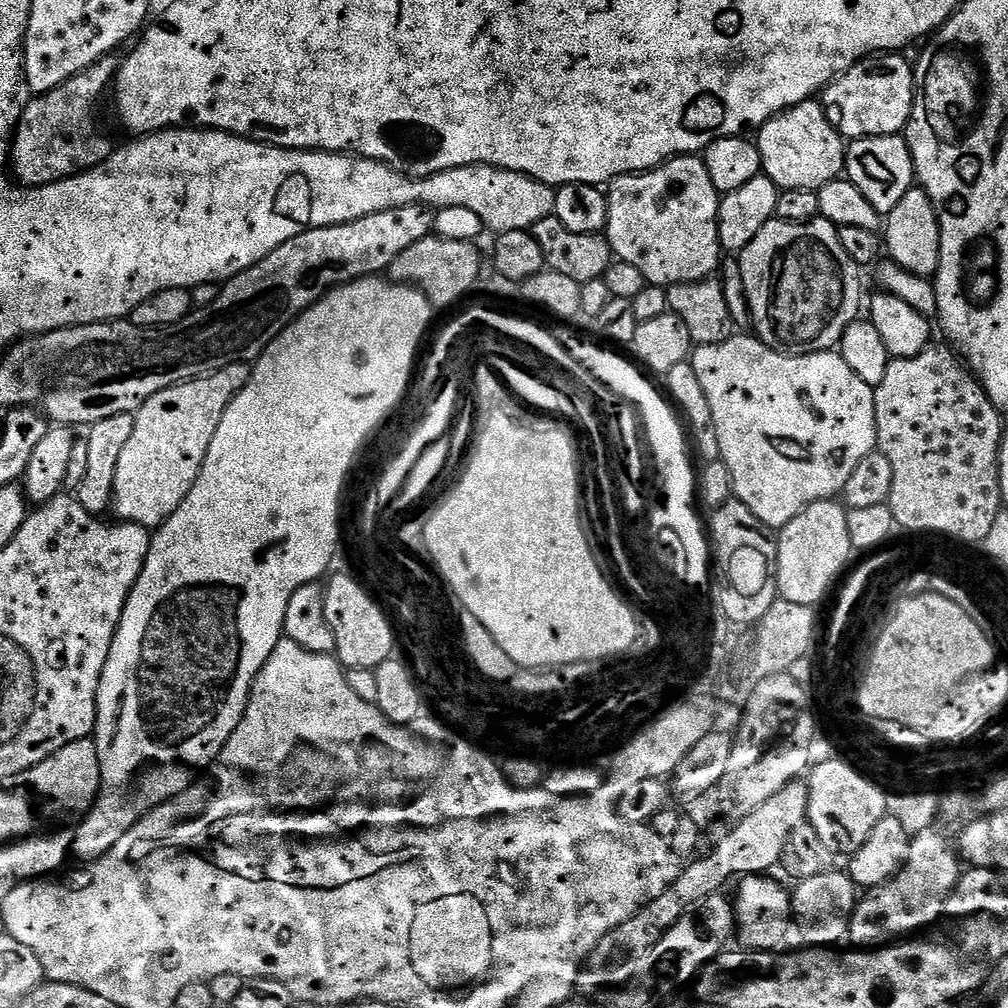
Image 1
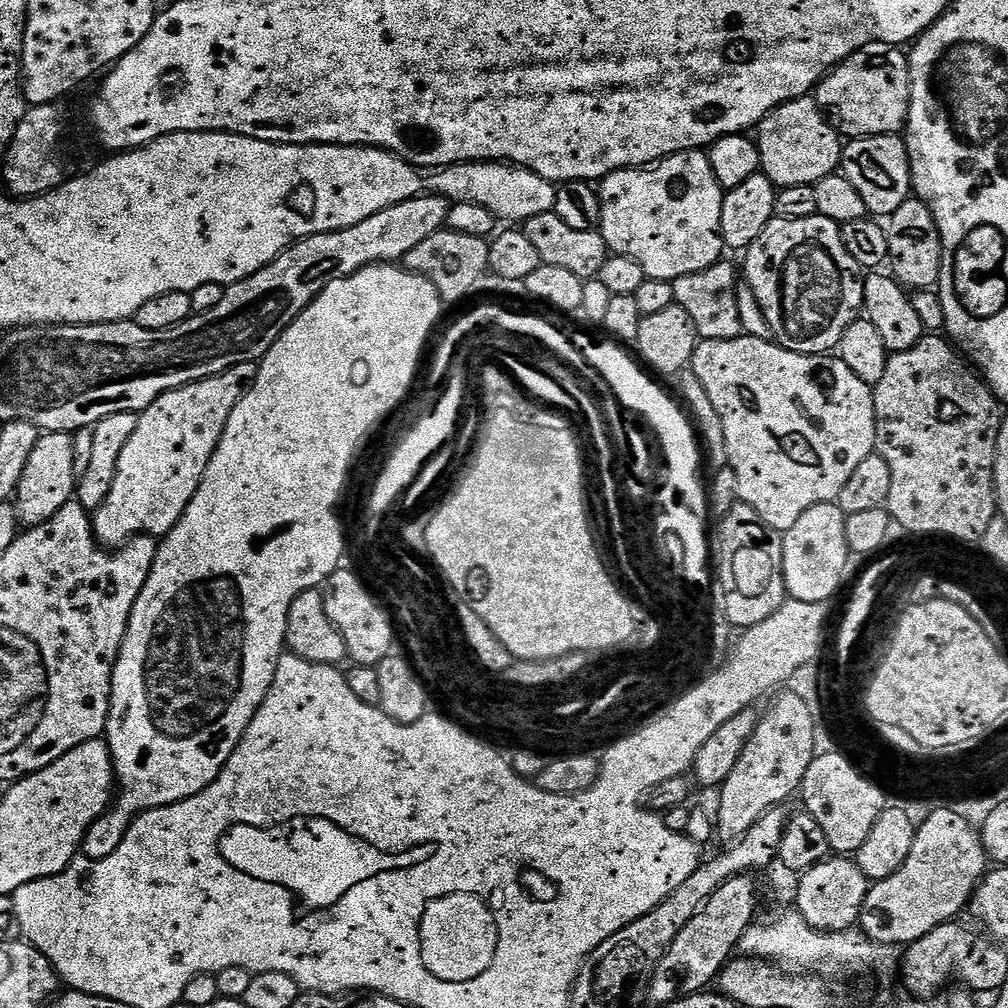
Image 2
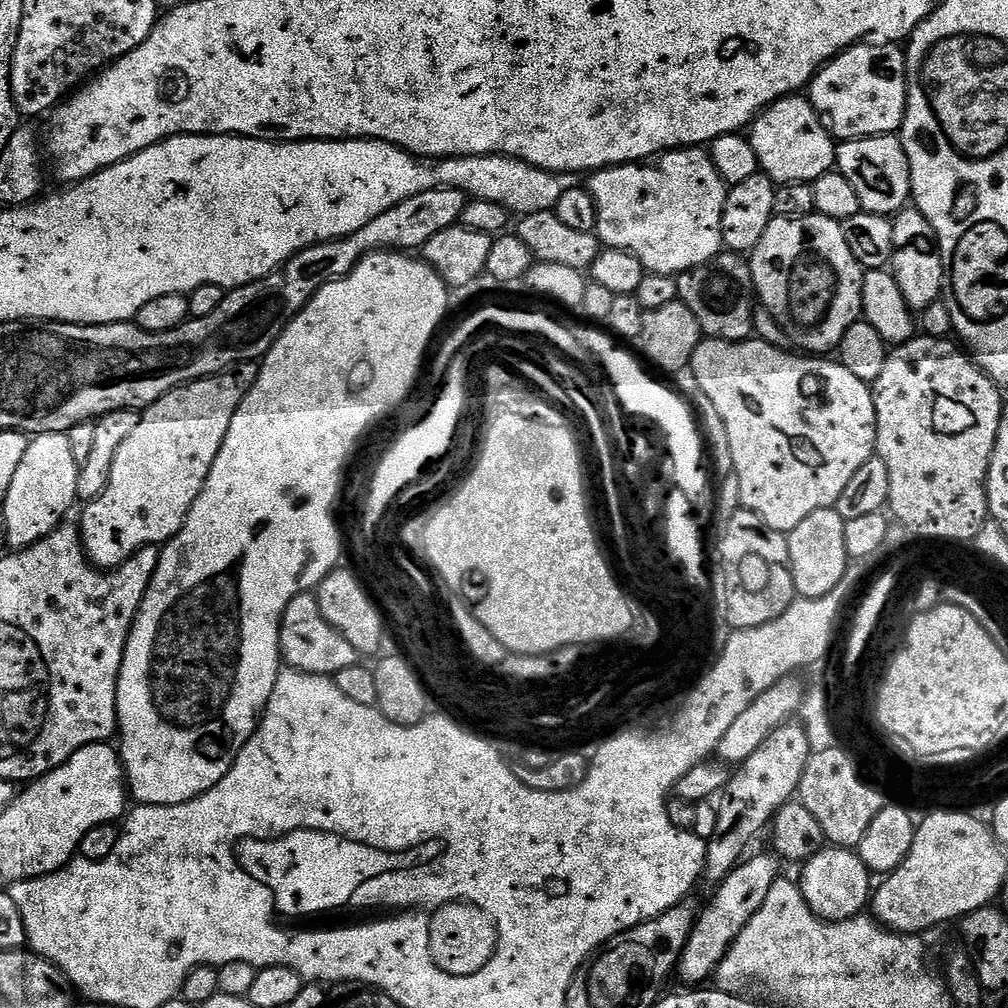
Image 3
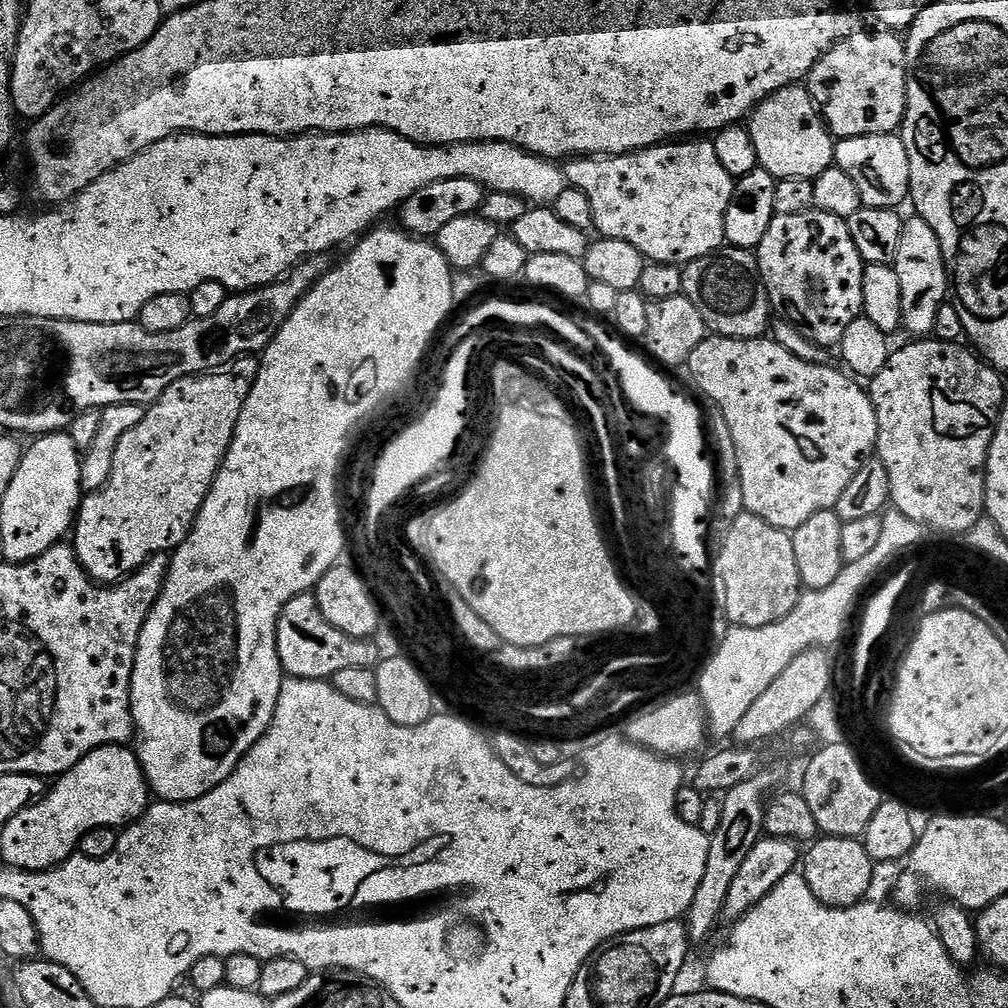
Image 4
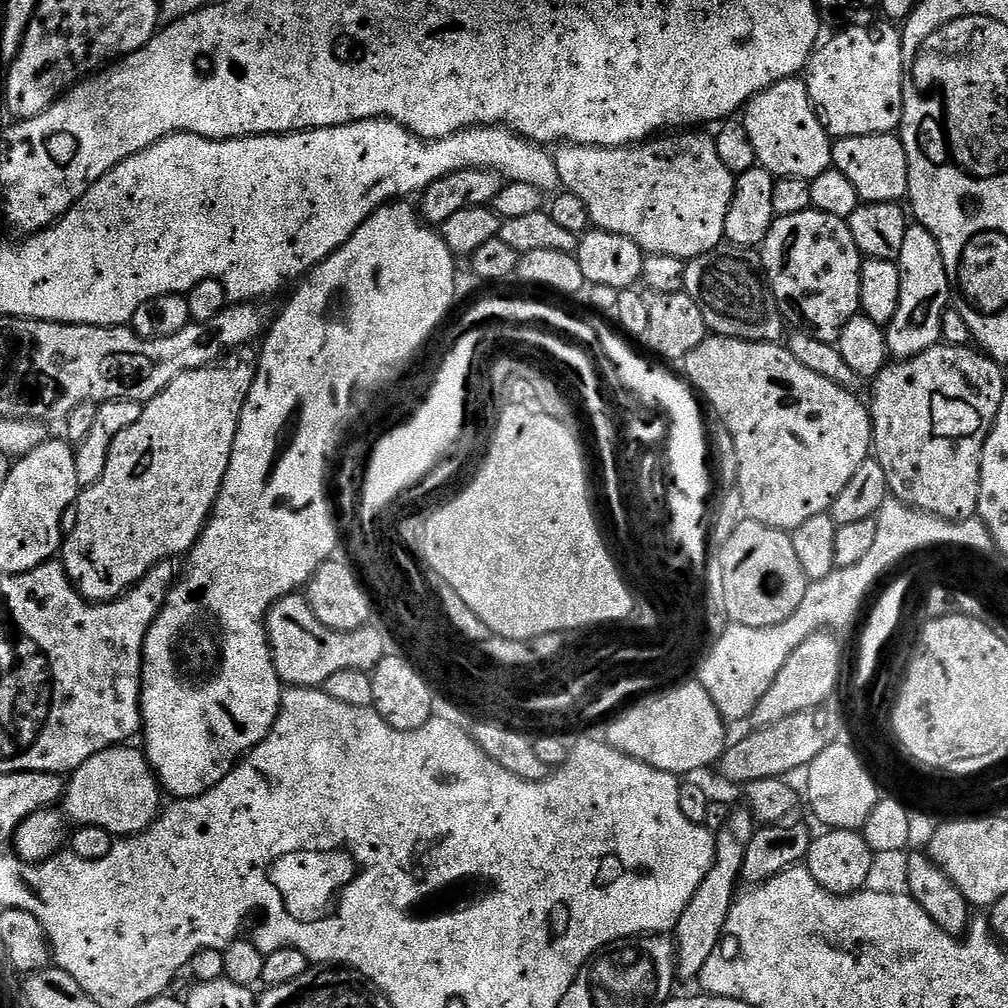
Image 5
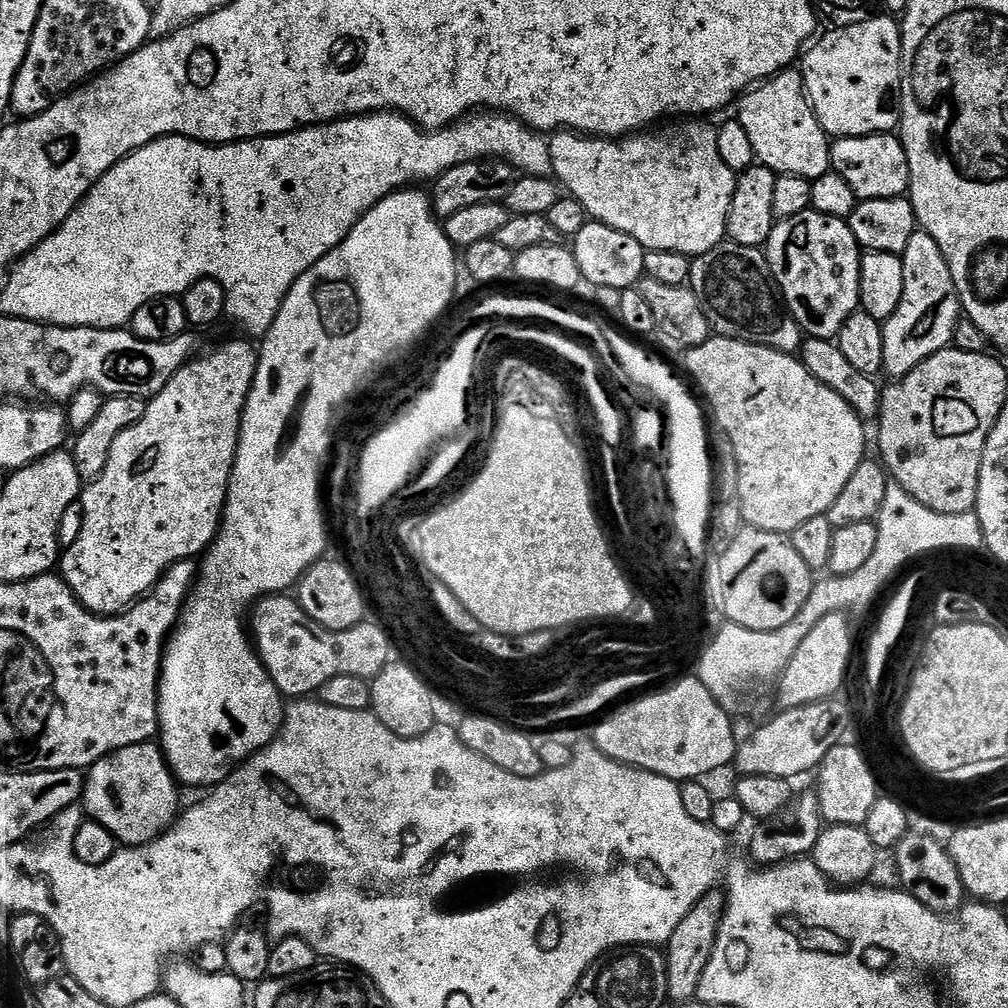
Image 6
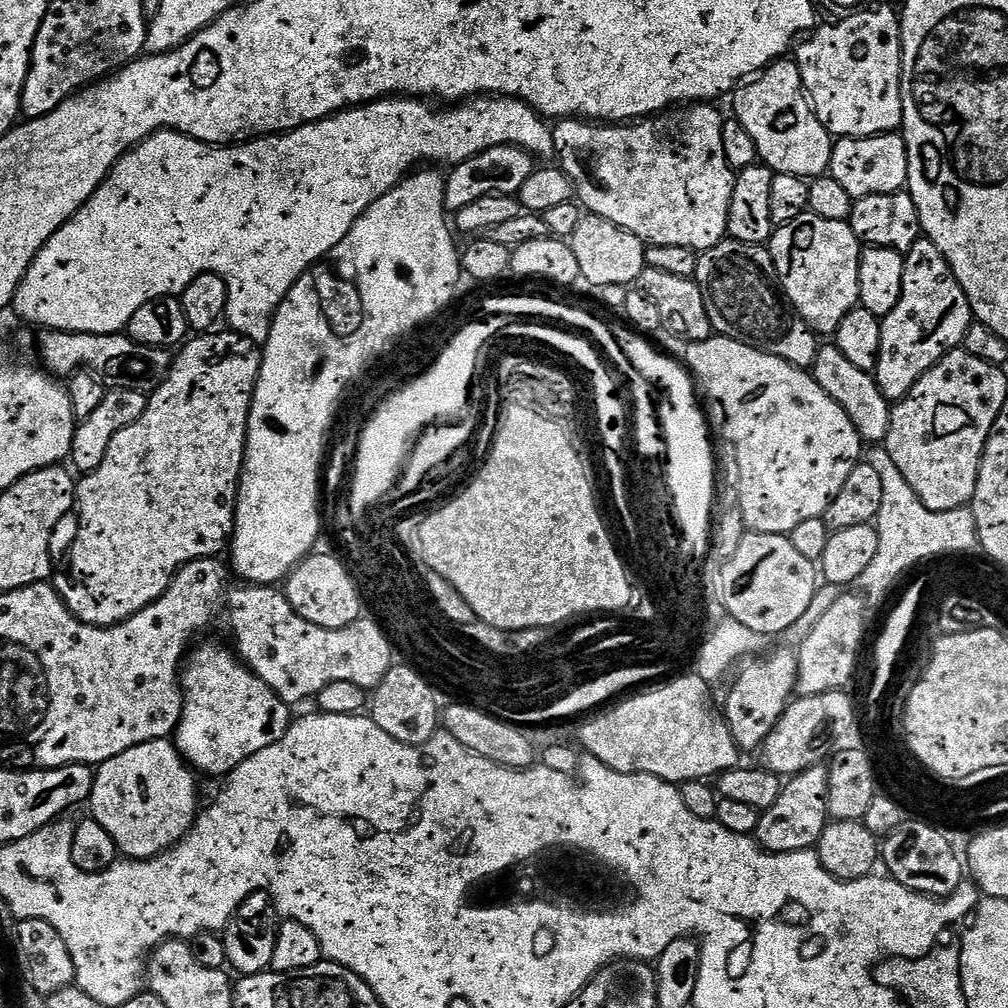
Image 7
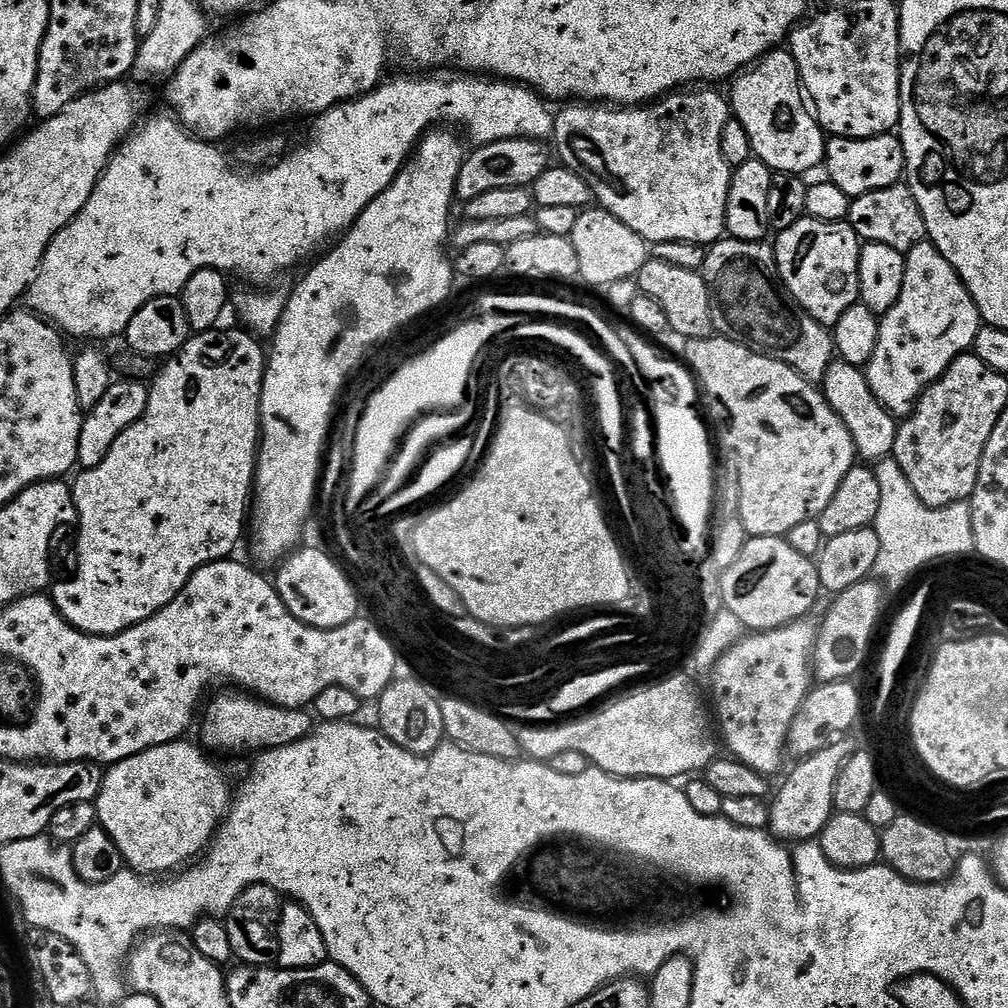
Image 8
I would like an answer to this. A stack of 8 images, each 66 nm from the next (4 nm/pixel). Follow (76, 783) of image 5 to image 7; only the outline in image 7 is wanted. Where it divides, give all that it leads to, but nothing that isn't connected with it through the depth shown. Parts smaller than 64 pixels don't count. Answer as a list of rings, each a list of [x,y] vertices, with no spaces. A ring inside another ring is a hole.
[[[171,739],[142,742],[130,750],[122,750],[114,758],[102,762],[92,778],[91,819],[97,820],[110,838],[114,838],[117,849],[125,857],[134,860],[149,860],[175,846],[192,829],[196,821],[197,773],[186,763]]]

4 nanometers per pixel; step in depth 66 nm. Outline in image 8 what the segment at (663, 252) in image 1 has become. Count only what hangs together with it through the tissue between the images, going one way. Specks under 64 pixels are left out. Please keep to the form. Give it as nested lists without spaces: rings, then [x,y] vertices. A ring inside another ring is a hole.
[[[680,90],[675,94],[665,95],[663,98],[649,102],[643,106],[601,106],[596,102],[572,102],[559,113],[555,113],[552,121],[551,139],[556,140],[554,152],[560,155],[559,163],[566,168],[575,168],[580,177],[590,186],[595,203],[606,209],[618,222],[626,222],[634,234],[638,234],[649,245],[658,242],[694,242],[701,246],[711,246],[725,235],[726,229],[724,219],[726,218],[726,202],[728,201],[728,190],[732,181],[734,171],[733,165],[722,158],[722,126],[730,118],[730,104],[716,92],[692,92],[696,90]]]

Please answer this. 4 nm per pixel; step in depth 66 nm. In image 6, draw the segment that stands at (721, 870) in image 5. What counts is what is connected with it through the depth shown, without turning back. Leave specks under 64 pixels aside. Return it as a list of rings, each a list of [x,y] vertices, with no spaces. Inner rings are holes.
[[[710,890],[696,903],[694,910],[690,910],[690,914],[686,914],[686,918],[682,918],[682,922],[678,922],[678,930],[674,930],[674,934],[669,938],[664,957],[669,1001],[684,1004],[687,1000],[695,1001],[697,999],[702,974],[712,957],[712,951],[716,945],[716,935],[720,929],[720,919],[724,916],[725,911],[725,893],[720,890]]]

